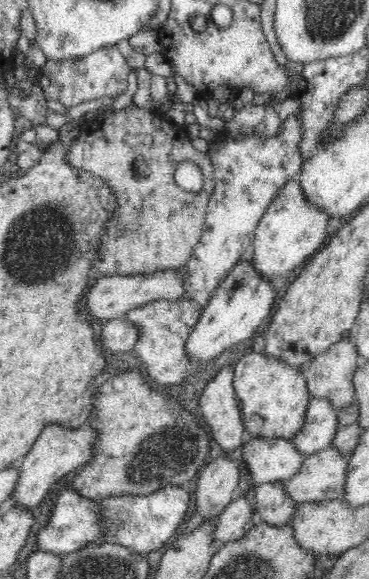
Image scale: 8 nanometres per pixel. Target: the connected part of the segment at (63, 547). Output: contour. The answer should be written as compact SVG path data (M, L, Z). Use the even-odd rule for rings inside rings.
M64 491L58 497L58 503L54 505L54 511L52 511L52 517L50 517L48 525L44 529L40 529L40 533L36 535L38 547L42 549L42 552L63 555L85 548L90 544L104 542L105 533L102 533L102 526L99 524L98 510L99 507L96 500L82 497L79 493Z

